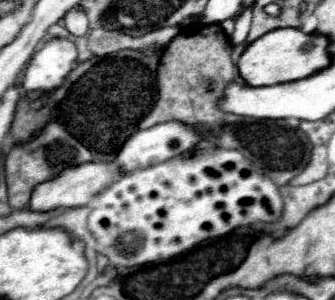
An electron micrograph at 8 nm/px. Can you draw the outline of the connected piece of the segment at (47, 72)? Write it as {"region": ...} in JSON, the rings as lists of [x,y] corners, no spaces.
{"region":[[[65,37],[49,39],[41,51],[33,55],[25,69],[23,89],[45,91],[59,87],[77,65],[77,45]]]}

